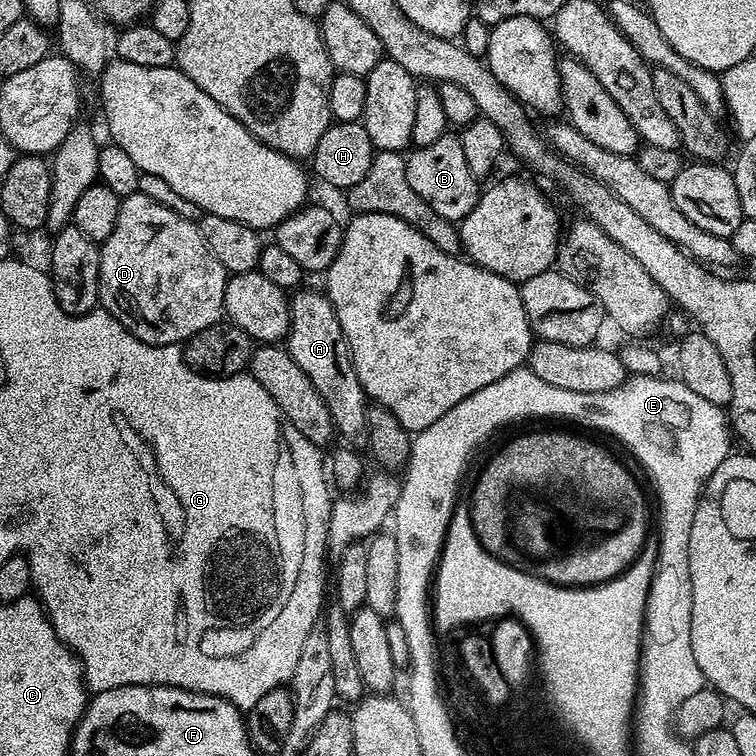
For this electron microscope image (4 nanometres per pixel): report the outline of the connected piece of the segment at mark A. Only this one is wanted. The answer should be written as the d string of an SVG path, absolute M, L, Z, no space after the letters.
M297 291L290 300L292 324L286 337L288 353L294 358L294 362L298 362L298 366L302 366L306 378L314 382L314 390L318 390L322 402L326 402L330 410L335 431L339 435L341 432L349 440L349 445L363 445L368 438L370 401L364 394L362 382L358 382L342 326L338 322L334 306L323 291L304 291Z

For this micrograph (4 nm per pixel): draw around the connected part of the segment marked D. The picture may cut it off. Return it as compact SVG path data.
M138 191L121 199L120 209L118 210L118 222L114 224L114 230L110 234L110 238L103 240L99 245L99 249L99 307L109 312L114 318L118 318L118 322L122 322L122 326L126 331L130 334L134 334L142 342L146 342L147 344L183 345L194 334L198 334L198 330L206 330L206 326L214 326L225 319L224 299L226 298L226 286L228 285L230 274L224 269L222 262L218 262L218 258L214 258L214 254L210 254L210 246L206 246L206 238L202 238L200 225L197 221L182 218L182 214L174 214L174 210L166 210L166 206L158 206L158 202L154 202L154 198L146 198L146 194L142 194Z

